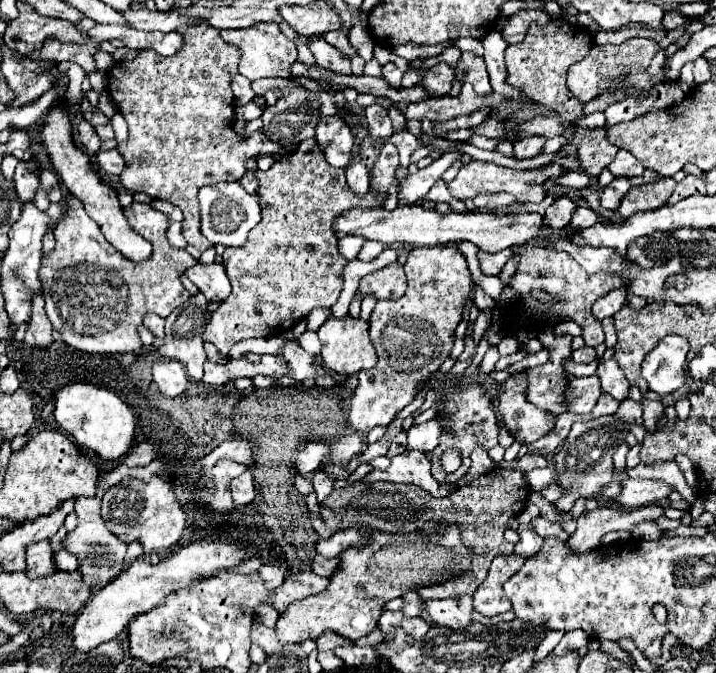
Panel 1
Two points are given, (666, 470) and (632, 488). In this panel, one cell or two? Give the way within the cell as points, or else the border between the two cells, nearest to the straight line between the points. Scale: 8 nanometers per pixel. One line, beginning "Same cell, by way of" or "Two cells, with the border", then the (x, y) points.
Two cells, with the border (630, 478), (658, 479), (667, 483), (667, 485), (671, 485), (671, 487), (673, 487), (674, 490)

